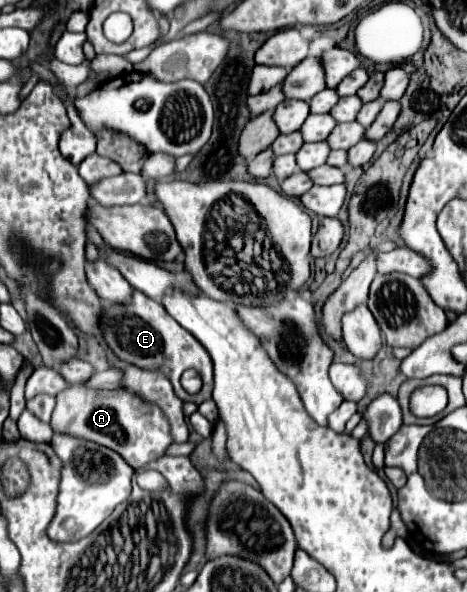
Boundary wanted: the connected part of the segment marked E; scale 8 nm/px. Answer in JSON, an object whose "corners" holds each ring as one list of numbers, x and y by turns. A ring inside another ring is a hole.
{"corners":[[134,291,132,301,124,305,114,305,104,301,104,315,102,315,102,335,108,345,108,349,120,357,122,361,128,361,140,369,148,371,160,371,164,373,172,385,176,395,182,401,192,401,200,405,202,401,212,397,212,387,214,387,214,377,212,377,212,359,206,353,206,349,194,339,192,333,186,333,168,313,166,309,158,303,146,297,140,291],[186,369,196,369,202,377,202,389,196,395,190,395,182,389,180,377]]}

